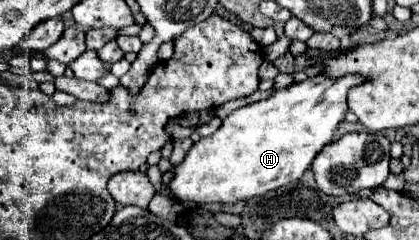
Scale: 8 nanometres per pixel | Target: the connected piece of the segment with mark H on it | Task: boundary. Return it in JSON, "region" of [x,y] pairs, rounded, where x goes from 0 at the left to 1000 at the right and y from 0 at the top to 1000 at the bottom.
{"region":[[[759,304],[749,321],[735,321],[730,338],[663,371],[640,413],[563,454],[554,479],[544,479],[530,504],[525,538],[511,563],[482,571],[473,596],[463,596],[444,663],[425,696],[415,696],[415,746],[401,771],[411,813],[425,838],[458,838],[458,846],[563,846],[611,813],[630,813],[697,754],[711,754],[726,729],[726,713],[745,688],[749,654],[778,604],[792,596],[797,554],[807,546],[811,513],[831,471],[831,413],[826,413],[831,379],[854,346],[869,346],[869,321],[821,313],[792,329]]]}

